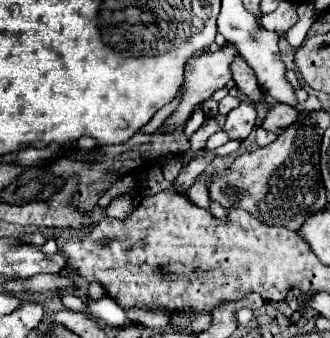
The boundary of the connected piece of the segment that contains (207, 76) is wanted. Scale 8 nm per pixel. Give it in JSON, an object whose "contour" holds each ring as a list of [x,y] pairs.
{"contour":[[[223,44],[217,52],[207,52],[191,58],[185,66],[185,92],[177,110],[165,120],[165,128],[177,128],[185,124],[197,104],[211,98],[211,94],[223,88],[231,80],[231,62],[239,56],[235,44]]]}

